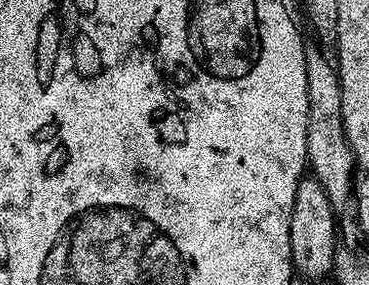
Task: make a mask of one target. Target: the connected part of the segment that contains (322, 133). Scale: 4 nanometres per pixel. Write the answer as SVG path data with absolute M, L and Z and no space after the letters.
M310 50L307 61L307 89L309 90L309 128L307 129L307 163L312 178L318 179L335 209L348 208L353 194L353 154L345 140L345 131L341 128L341 86L337 80L337 68L325 55Z

